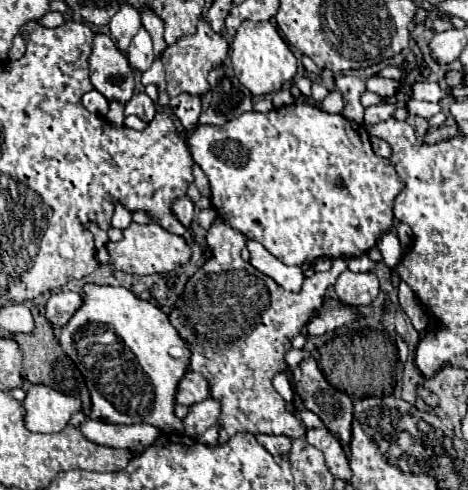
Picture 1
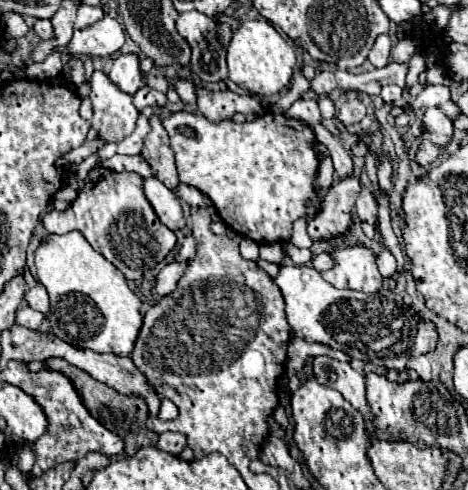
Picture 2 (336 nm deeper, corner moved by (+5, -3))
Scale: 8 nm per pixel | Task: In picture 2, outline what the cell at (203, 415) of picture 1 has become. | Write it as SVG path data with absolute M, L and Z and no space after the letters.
M164 432L164 434L160 434L156 448L178 456L186 448L186 436L180 434L180 432Z

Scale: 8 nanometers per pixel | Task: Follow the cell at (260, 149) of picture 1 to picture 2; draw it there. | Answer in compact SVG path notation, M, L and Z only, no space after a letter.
M176 112L164 118L162 124L170 136L180 182L204 192L214 202L220 220L242 238L254 240L256 244L288 242L292 236L292 222L298 218L310 220L318 214L318 208L322 208L322 194L314 184L320 170L320 158L314 150L314 132L306 122L266 112L252 122L238 124L234 120L222 120L214 124L200 114Z

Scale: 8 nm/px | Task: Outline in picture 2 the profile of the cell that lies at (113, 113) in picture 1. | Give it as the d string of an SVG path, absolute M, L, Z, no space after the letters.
M144 178L142 190L152 204L156 216L160 218L162 224L166 224L170 230L180 230L184 228L186 220L182 214L182 206L172 190L168 190L160 180L156 178Z

